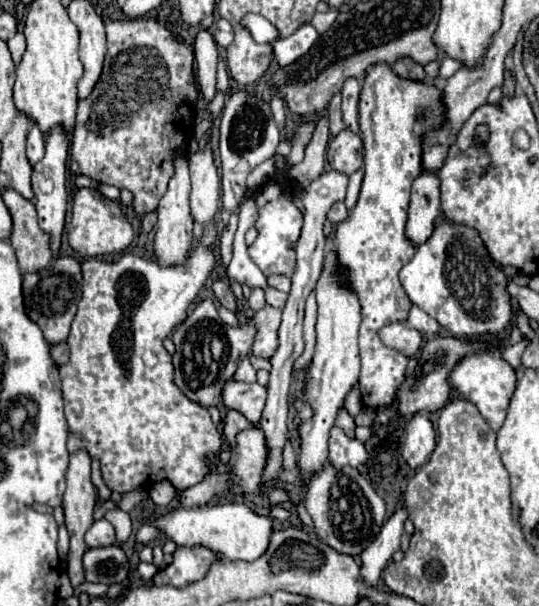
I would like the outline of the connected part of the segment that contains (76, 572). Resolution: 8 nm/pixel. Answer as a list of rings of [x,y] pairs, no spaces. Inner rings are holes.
[[[77,450],[71,454],[71,462],[67,468],[67,490],[63,494],[63,512],[65,512],[65,528],[71,538],[71,550],[69,550],[69,578],[71,586],[79,586],[83,582],[83,564],[81,558],[87,550],[85,546],[85,532],[93,524],[93,508],[97,500],[97,488],[91,482],[91,456],[87,450]]]

